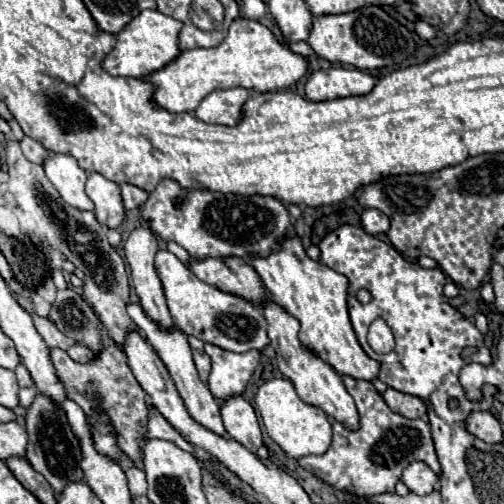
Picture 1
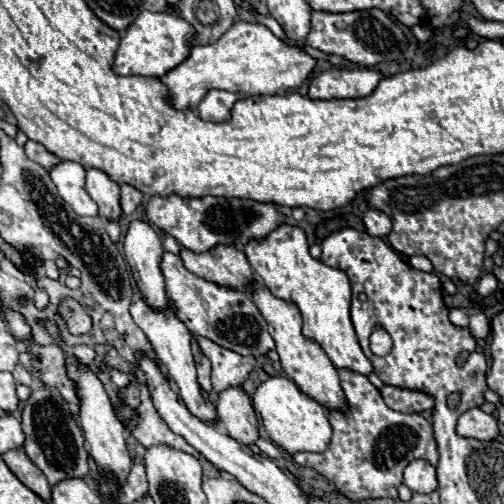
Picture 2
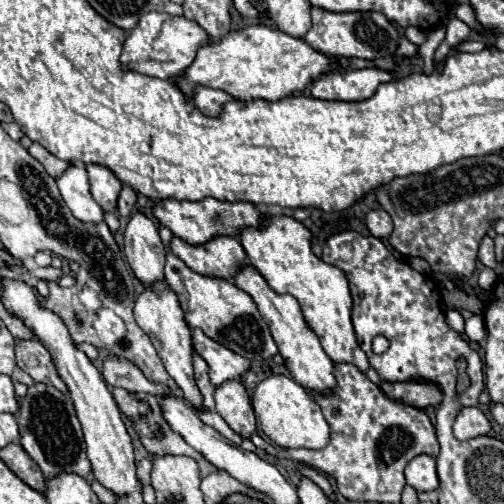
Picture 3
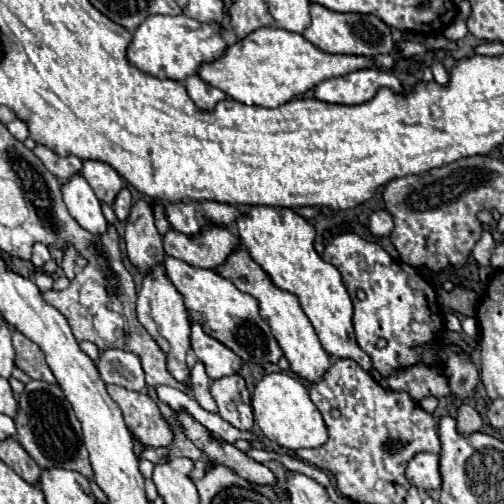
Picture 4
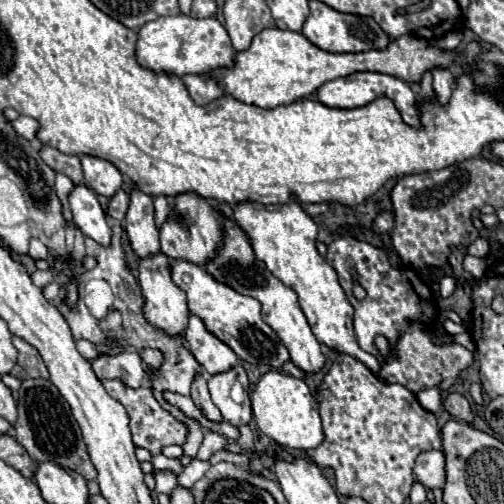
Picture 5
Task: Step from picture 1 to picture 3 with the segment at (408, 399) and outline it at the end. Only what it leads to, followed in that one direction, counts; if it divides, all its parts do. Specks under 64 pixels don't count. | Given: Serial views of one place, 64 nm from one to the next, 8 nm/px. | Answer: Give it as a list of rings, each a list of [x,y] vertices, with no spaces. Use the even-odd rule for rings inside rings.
[[[408,380],[408,382],[380,382],[380,388],[386,396],[394,400],[404,400],[406,404],[412,404],[416,408],[428,408],[438,406],[442,402],[442,390],[438,384],[428,380]]]

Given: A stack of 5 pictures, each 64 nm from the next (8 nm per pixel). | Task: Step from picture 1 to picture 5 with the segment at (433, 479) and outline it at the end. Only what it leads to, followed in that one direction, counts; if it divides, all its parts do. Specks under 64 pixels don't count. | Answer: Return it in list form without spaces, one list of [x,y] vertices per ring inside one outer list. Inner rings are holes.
[[[428,450],[416,458],[414,476],[426,488],[442,488],[446,484],[446,458],[442,450]]]

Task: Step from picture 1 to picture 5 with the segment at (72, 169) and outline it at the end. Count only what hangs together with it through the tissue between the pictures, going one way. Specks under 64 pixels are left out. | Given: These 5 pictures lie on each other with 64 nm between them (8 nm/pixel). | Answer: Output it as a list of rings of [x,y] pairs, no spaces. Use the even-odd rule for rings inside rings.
[[[76,186],[72,190],[68,202],[70,202],[74,222],[84,232],[84,236],[92,238],[100,246],[110,246],[112,230],[106,222],[106,214],[104,214],[100,202],[96,200],[94,192],[84,186]]]

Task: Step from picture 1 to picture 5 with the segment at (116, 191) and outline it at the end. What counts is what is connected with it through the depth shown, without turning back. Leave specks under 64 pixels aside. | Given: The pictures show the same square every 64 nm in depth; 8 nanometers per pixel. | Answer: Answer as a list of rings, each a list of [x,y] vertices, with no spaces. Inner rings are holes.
[[[80,156],[80,162],[82,162],[82,168],[84,168],[84,180],[86,184],[90,184],[90,188],[98,194],[104,194],[104,196],[114,196],[116,190],[122,188],[122,174],[120,170],[110,164],[108,160],[100,160],[96,156]]]

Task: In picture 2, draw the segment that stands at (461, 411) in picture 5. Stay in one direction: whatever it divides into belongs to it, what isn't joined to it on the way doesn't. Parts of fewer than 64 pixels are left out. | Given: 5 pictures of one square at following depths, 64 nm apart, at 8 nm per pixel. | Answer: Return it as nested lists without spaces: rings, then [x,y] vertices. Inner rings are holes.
[[[470,408],[458,418],[456,432],[464,438],[492,440],[498,436],[498,422],[480,408]]]

